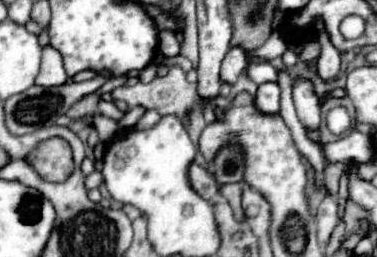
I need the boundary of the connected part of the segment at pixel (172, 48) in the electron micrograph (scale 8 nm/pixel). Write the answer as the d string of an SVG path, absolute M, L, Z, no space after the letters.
M160 30L158 32L159 50L163 52L165 57L173 57L180 52L180 44L176 38L175 33Z

